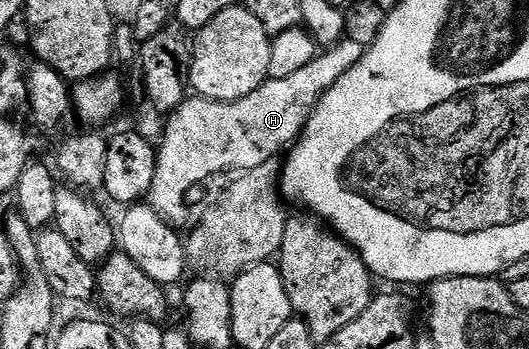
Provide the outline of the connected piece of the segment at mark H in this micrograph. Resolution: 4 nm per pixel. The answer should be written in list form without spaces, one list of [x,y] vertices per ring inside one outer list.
[[[347,37],[341,39],[336,46],[318,53],[305,68],[292,73],[283,79],[269,78],[262,86],[255,88],[251,96],[234,102],[216,102],[210,98],[200,96],[190,97],[181,103],[181,107],[168,115],[165,126],[165,135],[159,142],[157,153],[157,168],[155,180],[149,189],[147,204],[174,228],[188,220],[189,214],[185,211],[185,197],[196,188],[200,182],[213,178],[216,174],[225,174],[228,170],[244,172],[251,168],[259,168],[259,164],[267,164],[267,160],[277,158],[280,150],[288,151],[300,139],[305,121],[309,119],[317,102],[336,82],[341,79],[365,55],[366,47],[355,43]]]

